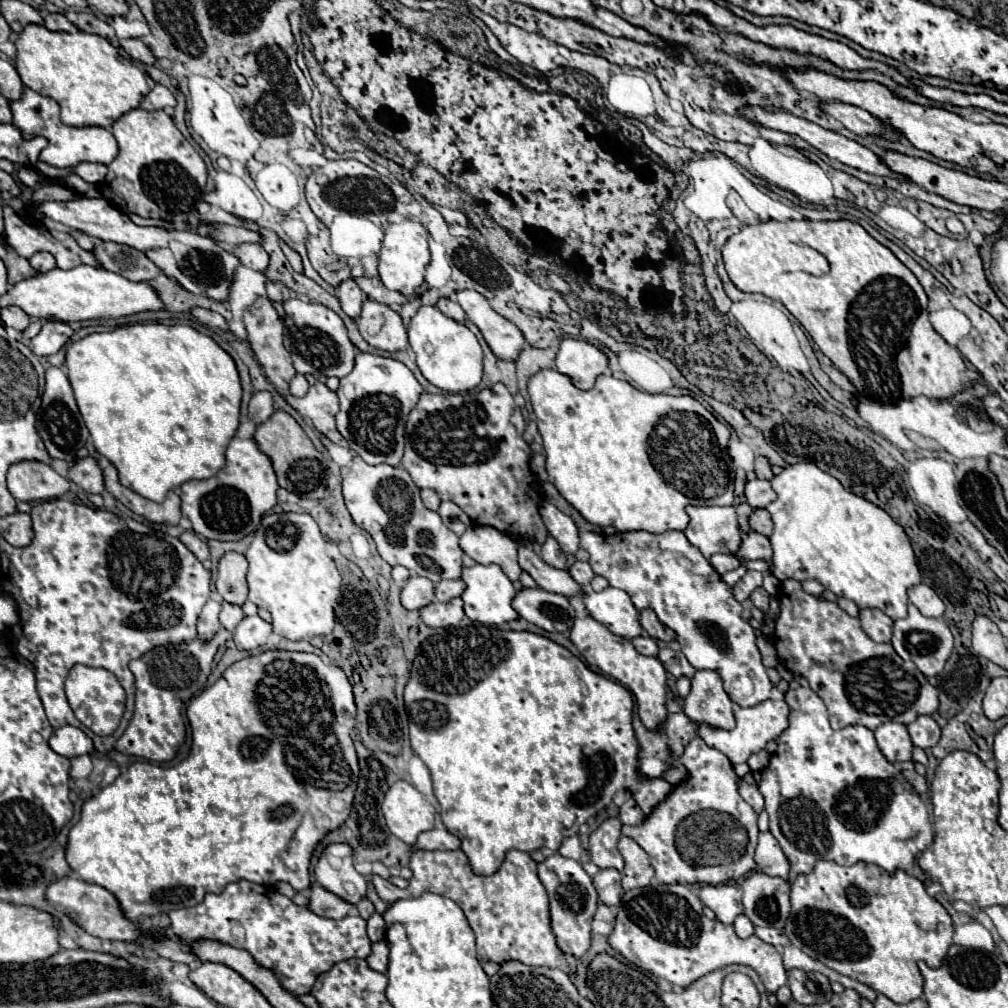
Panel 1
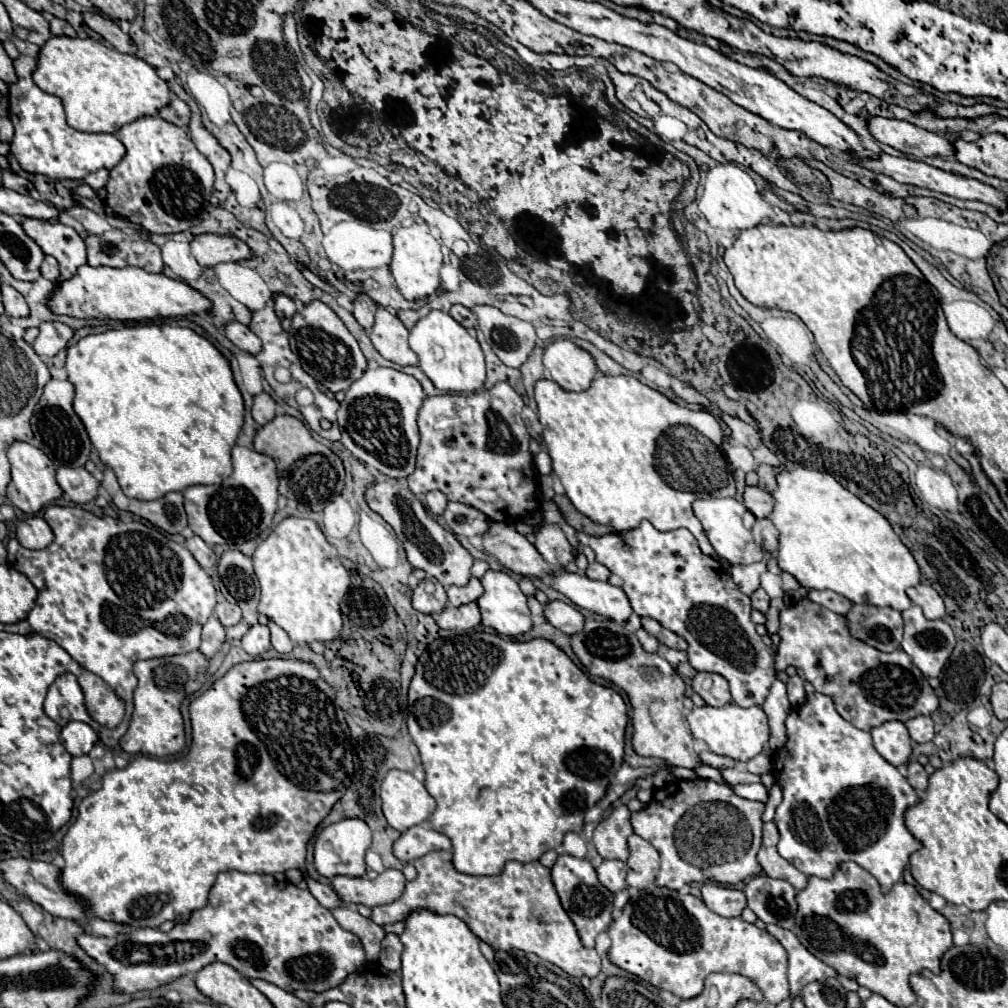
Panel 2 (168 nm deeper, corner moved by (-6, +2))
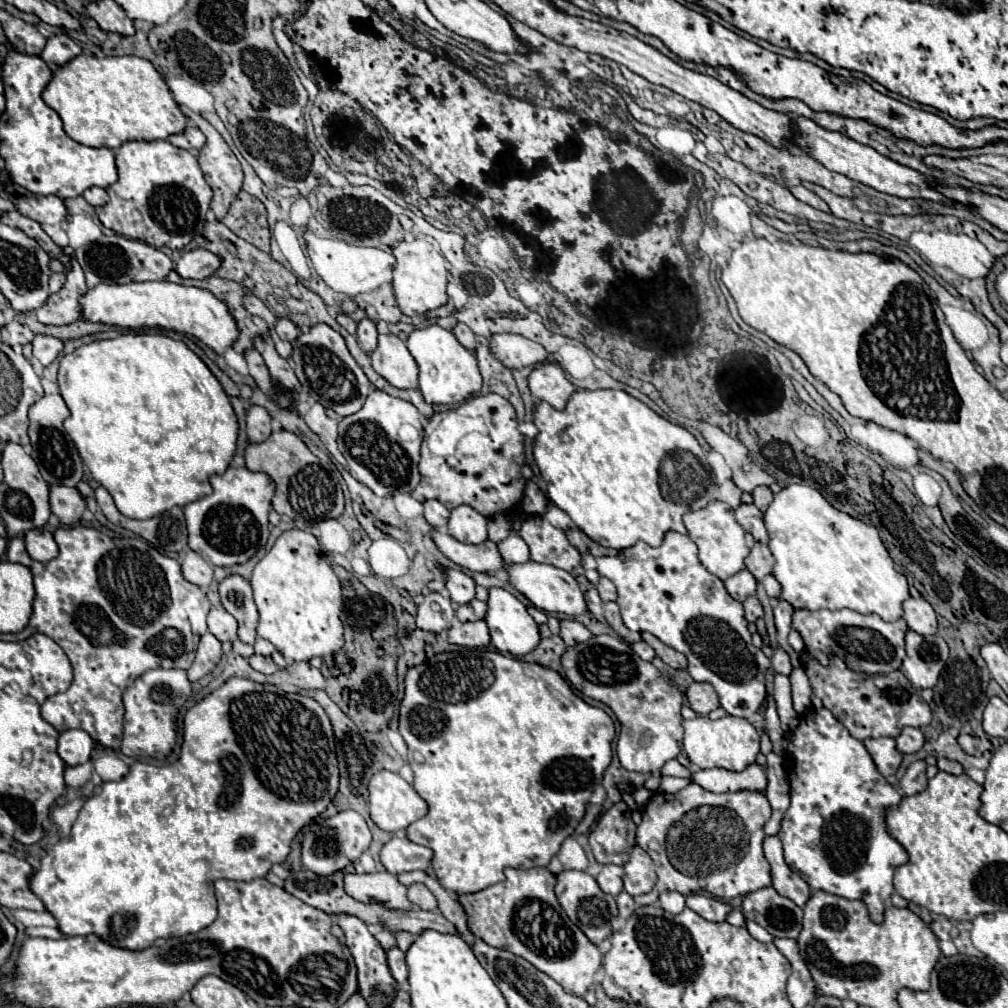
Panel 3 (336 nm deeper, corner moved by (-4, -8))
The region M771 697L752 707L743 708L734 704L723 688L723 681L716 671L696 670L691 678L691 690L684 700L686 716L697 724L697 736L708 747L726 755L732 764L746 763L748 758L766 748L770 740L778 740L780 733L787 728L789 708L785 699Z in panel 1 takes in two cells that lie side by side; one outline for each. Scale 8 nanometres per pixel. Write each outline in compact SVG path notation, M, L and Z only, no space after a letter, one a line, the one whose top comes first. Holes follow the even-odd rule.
M696 670L691 678L691 690L684 700L683 710L693 723L708 723L731 730L735 726L735 704L726 694L723 681L716 671Z
M778 696L778 701L771 697L766 701L761 701L752 707L743 708L735 706L734 719L735 726L731 730L713 727L708 723L697 723L697 736L706 743L708 747L718 750L726 755L732 764L746 763L748 758L758 751L766 748L770 740L778 740L780 733L787 728L789 708L785 699Z

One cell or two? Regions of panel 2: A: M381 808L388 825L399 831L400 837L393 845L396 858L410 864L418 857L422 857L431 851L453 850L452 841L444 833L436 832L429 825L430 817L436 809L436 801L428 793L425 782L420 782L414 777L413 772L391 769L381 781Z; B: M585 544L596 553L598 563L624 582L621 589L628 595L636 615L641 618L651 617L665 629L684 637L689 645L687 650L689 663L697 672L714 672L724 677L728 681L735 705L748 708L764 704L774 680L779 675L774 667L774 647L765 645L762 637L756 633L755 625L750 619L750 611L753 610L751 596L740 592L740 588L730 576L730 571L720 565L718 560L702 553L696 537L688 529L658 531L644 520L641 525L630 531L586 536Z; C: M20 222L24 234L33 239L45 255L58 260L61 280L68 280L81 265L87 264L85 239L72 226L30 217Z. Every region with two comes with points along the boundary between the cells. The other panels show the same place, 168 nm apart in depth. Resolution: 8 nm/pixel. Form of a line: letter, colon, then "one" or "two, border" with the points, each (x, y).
A: two, border (428, 822), (420, 822), (401, 833)
B: one
C: one

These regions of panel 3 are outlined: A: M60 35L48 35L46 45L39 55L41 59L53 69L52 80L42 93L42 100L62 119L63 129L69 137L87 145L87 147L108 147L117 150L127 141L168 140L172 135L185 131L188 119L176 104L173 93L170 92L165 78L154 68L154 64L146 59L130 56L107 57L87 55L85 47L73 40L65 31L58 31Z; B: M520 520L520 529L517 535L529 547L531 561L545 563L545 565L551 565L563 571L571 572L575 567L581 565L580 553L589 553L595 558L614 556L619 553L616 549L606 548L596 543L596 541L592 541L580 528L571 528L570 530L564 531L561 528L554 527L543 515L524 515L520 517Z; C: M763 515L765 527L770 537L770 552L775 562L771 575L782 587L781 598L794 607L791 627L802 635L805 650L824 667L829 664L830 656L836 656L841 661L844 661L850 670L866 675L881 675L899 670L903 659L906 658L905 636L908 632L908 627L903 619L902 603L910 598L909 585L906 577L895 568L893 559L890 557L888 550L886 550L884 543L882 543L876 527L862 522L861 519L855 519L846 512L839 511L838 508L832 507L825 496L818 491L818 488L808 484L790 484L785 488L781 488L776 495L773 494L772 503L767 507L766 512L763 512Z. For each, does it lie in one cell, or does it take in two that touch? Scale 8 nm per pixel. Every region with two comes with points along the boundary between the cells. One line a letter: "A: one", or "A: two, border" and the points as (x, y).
A: two, border (84, 52), (68, 61), (53, 69)
B: two, border (565, 531), (567, 540), (579, 553)
C: two, border (794, 609), (851, 608), (863, 614), (877, 614), (887, 621), (902, 618)

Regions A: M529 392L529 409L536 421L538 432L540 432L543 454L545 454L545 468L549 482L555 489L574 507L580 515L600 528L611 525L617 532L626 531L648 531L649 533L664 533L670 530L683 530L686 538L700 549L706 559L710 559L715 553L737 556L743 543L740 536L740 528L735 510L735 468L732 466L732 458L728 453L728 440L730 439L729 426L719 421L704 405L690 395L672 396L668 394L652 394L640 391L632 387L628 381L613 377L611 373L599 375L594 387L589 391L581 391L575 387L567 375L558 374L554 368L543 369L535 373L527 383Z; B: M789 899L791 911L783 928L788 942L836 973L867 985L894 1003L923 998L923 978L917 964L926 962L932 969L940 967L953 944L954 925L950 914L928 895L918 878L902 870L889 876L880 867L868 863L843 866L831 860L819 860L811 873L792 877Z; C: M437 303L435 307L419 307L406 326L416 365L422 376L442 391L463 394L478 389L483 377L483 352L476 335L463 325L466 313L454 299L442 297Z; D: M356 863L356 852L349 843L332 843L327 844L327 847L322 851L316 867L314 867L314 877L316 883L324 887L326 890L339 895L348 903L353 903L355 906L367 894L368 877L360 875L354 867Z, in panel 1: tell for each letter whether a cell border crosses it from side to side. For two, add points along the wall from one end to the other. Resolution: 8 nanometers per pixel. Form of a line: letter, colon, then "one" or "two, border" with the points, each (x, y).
A: two, border (733, 505), (689, 504), (685, 508), (688, 521), (684, 530)
B: one
C: two, border (437, 305), (447, 316), (462, 324)
D: one

